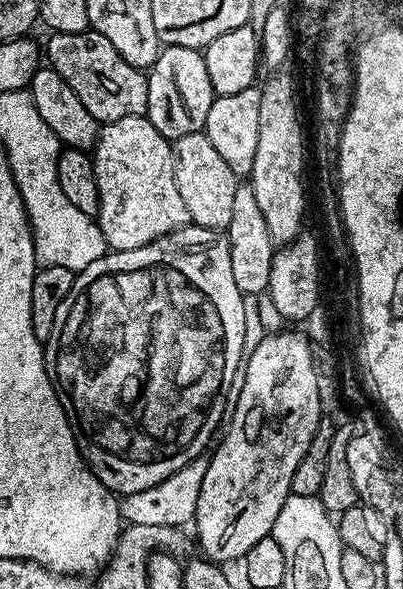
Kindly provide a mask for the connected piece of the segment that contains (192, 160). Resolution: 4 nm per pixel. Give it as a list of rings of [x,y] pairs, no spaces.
[[[203,132],[189,133],[174,140],[177,190],[185,201],[187,218],[194,226],[223,231],[233,217],[233,193],[237,186],[235,170],[227,164],[227,156],[213,149],[213,141]]]

